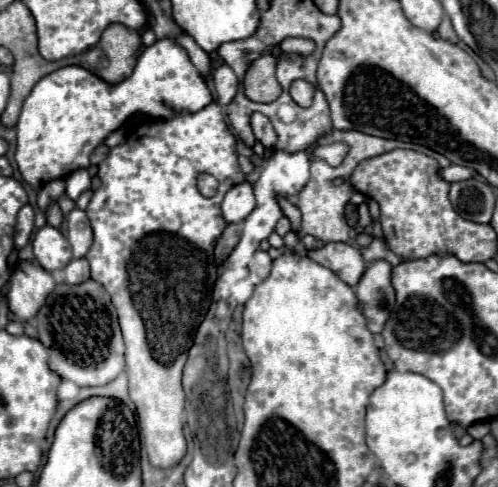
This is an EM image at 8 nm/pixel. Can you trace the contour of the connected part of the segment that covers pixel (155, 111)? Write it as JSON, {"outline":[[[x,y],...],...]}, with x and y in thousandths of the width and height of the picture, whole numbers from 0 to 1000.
{"outline":[[[321,80],[309,92],[293,97],[277,117],[277,129],[265,154],[229,175],[213,170],[209,162],[193,158],[169,138],[157,138],[157,133],[120,138],[108,150],[84,158],[68,175],[56,203],[48,207],[48,220],[32,257],[32,273],[36,273],[32,335],[48,372],[68,388],[80,388],[80,380],[104,368],[137,363],[141,355],[165,343],[177,347],[185,310],[269,232],[293,232],[309,244],[337,244],[353,232],[394,232],[422,211],[426,211],[426,195],[422,195],[422,183],[414,179],[414,166],[398,154],[378,109],[365,97],[357,97],[345,80]]]}

